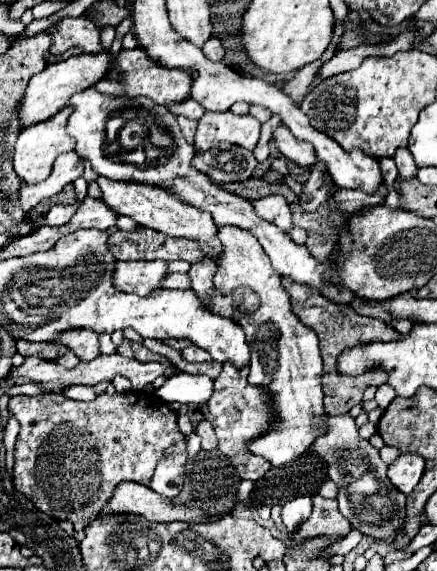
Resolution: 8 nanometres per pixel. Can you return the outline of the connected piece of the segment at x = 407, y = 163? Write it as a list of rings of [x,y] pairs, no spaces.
[[[400,149],[400,151],[396,151],[394,161],[396,161],[396,165],[398,165],[398,171],[400,171],[400,177],[402,177],[402,179],[408,181],[408,179],[416,177],[418,167],[416,167],[416,163],[414,163],[414,159],[412,159],[412,155],[410,155],[408,149]]]

